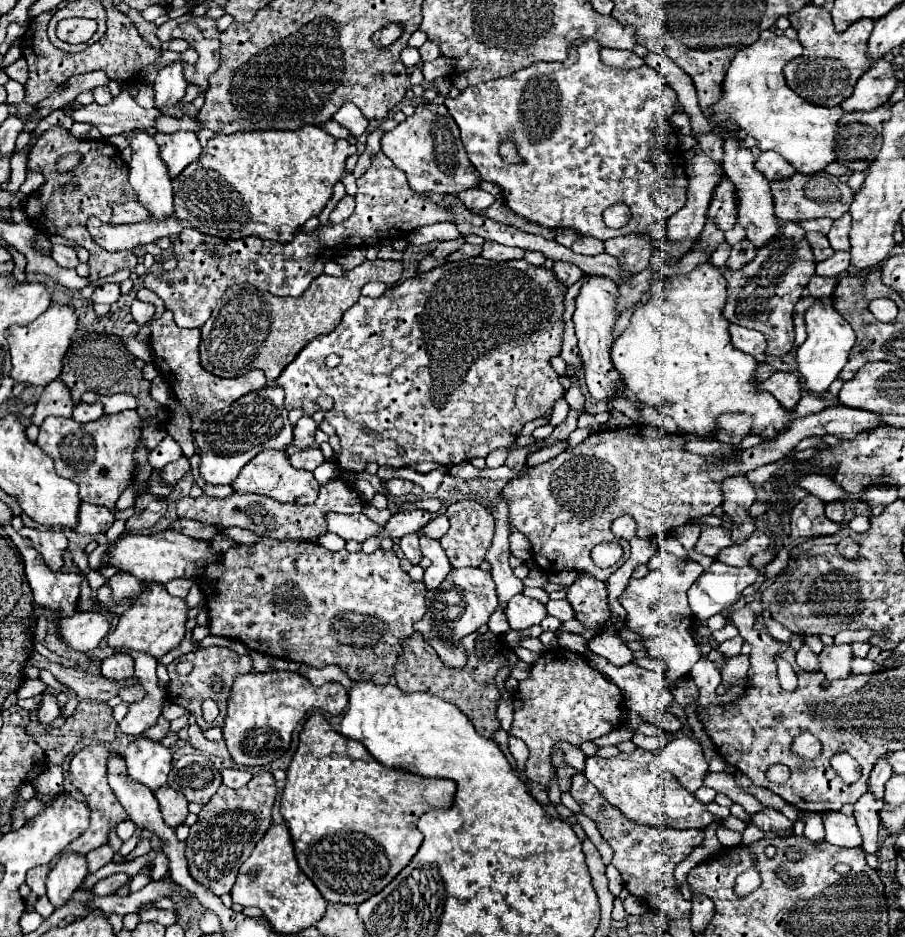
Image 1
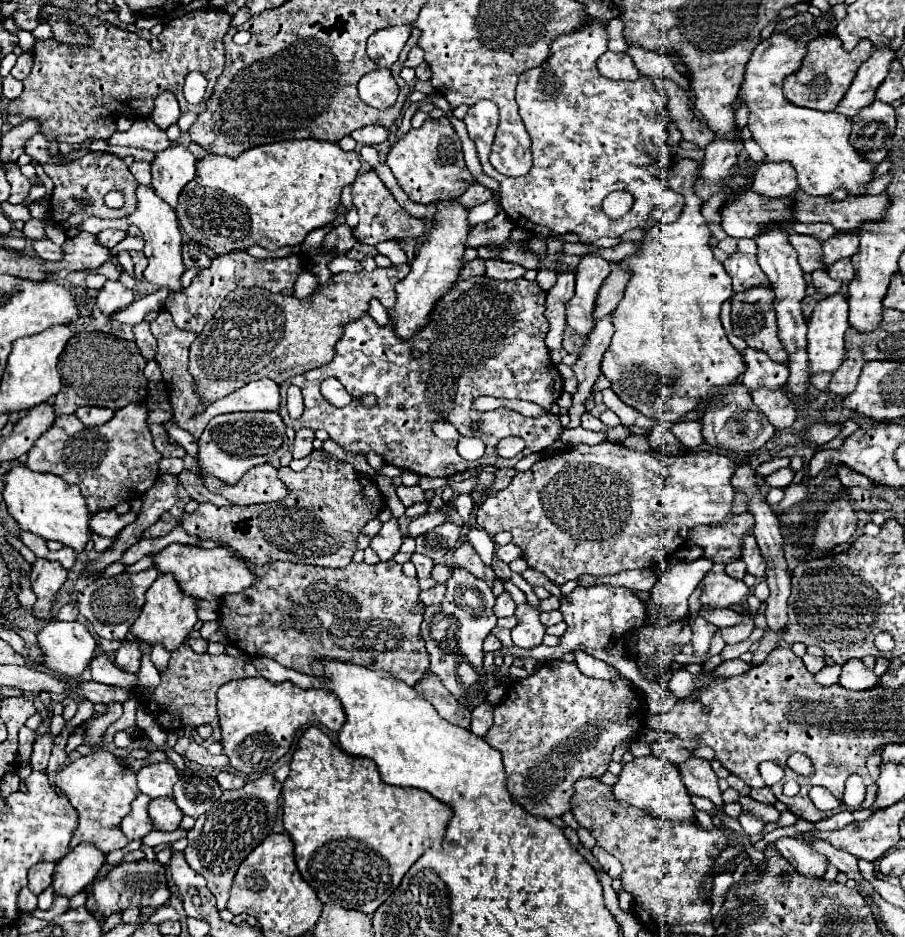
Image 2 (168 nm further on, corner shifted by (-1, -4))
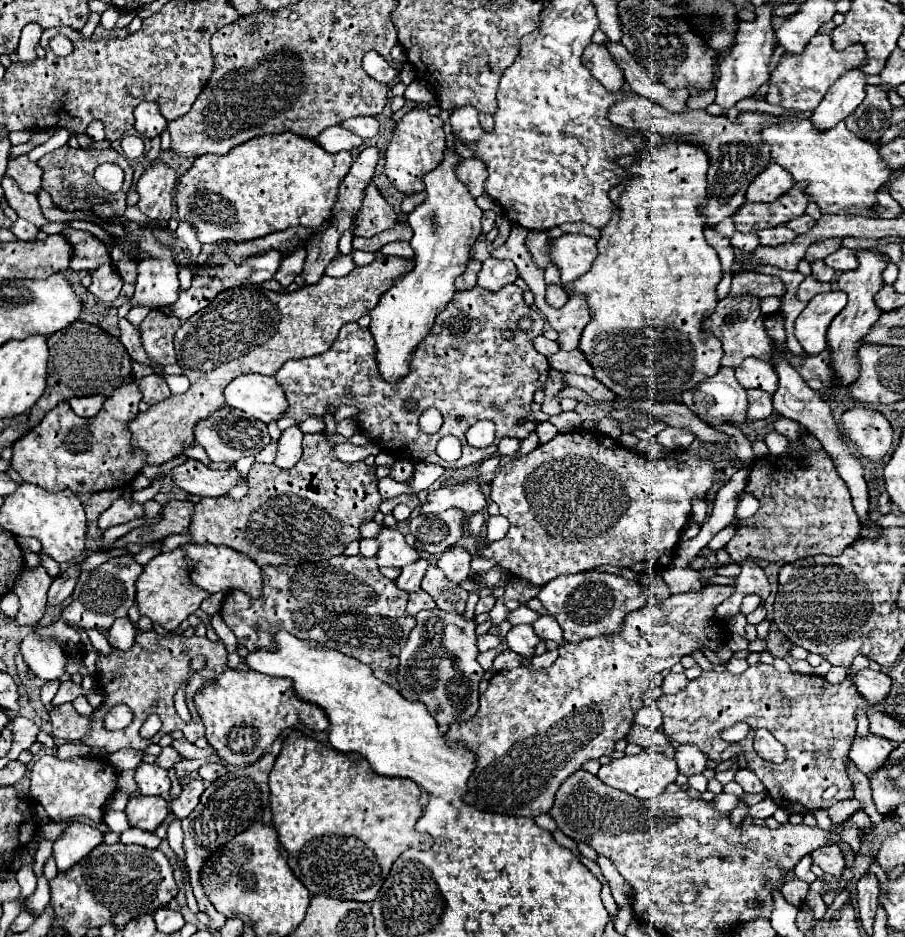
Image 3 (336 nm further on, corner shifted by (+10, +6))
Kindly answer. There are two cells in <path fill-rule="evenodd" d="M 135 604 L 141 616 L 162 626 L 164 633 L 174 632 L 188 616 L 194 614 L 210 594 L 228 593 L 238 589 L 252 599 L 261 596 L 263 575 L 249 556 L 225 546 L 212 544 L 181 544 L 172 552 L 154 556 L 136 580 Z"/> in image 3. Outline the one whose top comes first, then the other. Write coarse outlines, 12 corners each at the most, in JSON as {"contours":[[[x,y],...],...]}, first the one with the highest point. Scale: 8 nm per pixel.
{"contours":[[[185,543],[191,582],[261,596],[261,567],[221,545]],[[180,547],[136,580],[141,616],[174,632],[209,592],[189,578]]]}

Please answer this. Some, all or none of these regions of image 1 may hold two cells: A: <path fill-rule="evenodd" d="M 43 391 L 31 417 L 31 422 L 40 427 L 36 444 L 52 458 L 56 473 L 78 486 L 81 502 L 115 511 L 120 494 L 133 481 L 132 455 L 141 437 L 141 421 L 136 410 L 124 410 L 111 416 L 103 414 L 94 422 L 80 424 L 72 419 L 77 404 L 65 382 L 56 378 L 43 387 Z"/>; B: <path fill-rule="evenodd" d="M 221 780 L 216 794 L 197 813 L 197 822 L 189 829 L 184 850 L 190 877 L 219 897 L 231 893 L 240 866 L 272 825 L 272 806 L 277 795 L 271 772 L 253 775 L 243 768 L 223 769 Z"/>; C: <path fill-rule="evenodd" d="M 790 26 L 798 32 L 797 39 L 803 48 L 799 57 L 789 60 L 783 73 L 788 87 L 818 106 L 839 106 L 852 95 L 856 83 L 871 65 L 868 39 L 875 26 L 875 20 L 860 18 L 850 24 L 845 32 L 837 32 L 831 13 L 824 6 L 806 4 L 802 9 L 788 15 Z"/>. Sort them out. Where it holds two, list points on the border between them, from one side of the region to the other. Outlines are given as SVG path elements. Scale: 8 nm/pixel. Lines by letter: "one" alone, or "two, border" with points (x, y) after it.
A: two, border (71, 418), (50, 415), (38, 426)
B: two, border (252, 774), (248, 781), (240, 787), (234, 788), (222, 785)
C: one

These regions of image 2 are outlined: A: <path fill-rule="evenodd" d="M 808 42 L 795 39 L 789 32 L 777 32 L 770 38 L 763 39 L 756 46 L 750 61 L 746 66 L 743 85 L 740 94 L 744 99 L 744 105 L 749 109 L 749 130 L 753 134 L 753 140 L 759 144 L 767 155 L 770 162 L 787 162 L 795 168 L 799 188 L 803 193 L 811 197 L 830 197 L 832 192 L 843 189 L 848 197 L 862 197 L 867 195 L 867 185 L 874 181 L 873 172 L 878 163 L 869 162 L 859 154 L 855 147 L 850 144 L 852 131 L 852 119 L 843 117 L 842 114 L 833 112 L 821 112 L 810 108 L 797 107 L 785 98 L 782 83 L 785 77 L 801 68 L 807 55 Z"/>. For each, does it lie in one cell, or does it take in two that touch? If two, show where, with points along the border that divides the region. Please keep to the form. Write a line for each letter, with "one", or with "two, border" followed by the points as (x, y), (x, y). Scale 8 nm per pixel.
A: one

